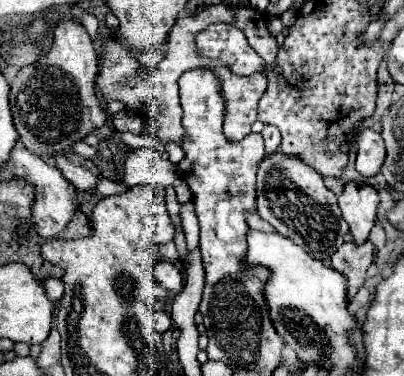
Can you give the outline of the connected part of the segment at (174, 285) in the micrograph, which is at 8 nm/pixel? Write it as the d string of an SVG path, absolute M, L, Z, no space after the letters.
M157 262L157 268L155 268L155 276L159 280L159 284L173 292L173 294L179 294L183 288L185 288L185 280L183 280L183 272L181 268L171 262Z

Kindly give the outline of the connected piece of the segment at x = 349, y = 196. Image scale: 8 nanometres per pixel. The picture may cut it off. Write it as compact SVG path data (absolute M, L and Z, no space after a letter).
M347 184L345 192L339 196L339 208L355 244L363 244L369 238L369 232L375 224L379 206L379 194L371 186Z

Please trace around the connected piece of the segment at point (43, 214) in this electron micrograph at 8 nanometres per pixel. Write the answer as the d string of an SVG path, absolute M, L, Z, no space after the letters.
M15 148L11 152L9 170L13 172L13 176L23 178L35 186L37 198L35 198L35 208L33 208L33 228L35 228L35 232L39 232L39 236L43 236L47 240L55 238L59 232L63 232L63 228L69 224L69 220L81 210L77 190L65 180L65 176L53 164L39 160L39 156L35 156L33 152L27 152L25 148L21 148L21 150Z

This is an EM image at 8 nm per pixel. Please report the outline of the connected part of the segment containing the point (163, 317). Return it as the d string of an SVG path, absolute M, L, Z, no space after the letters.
M155 312L153 318L155 318L155 320L153 320L153 330L155 330L155 332L163 334L163 332L169 330L169 326L171 326L169 314L165 314L165 312Z

